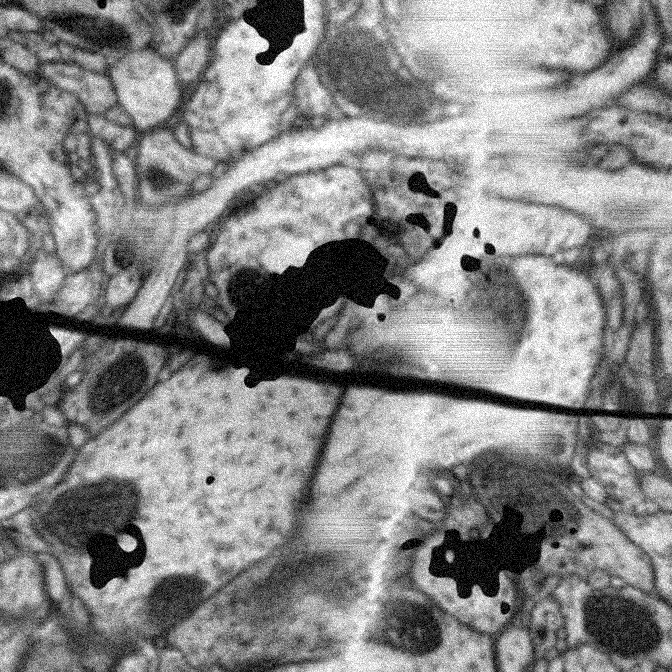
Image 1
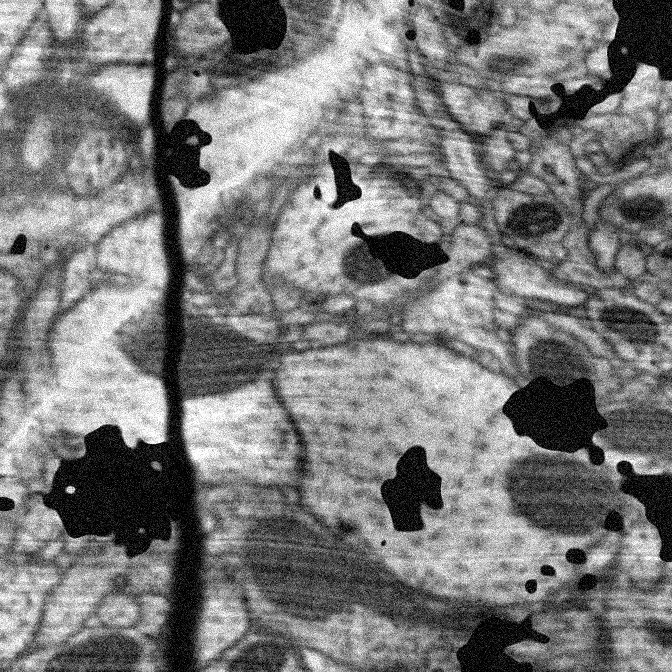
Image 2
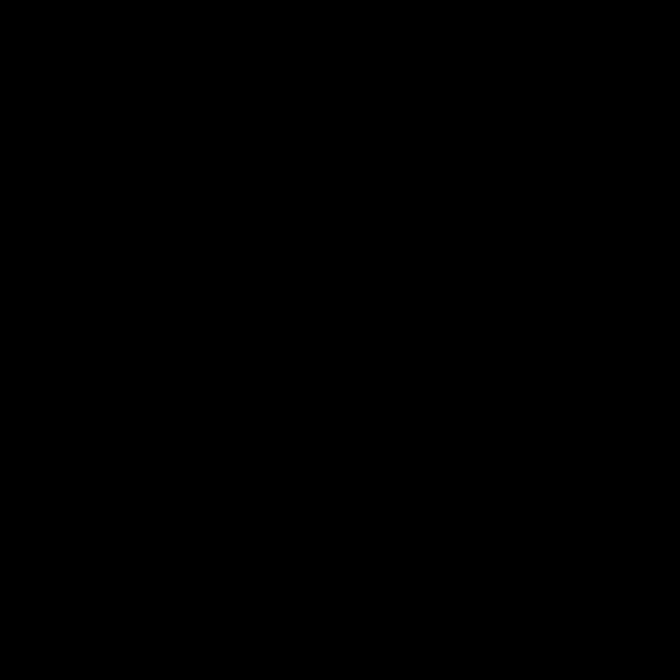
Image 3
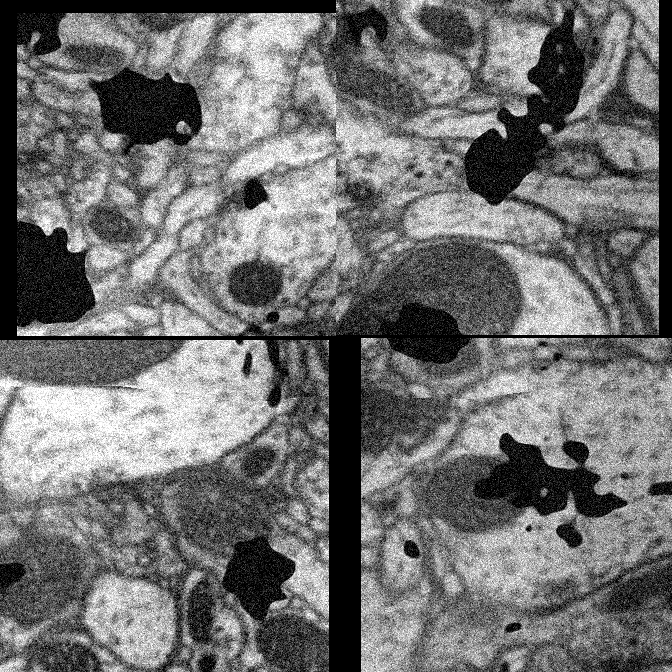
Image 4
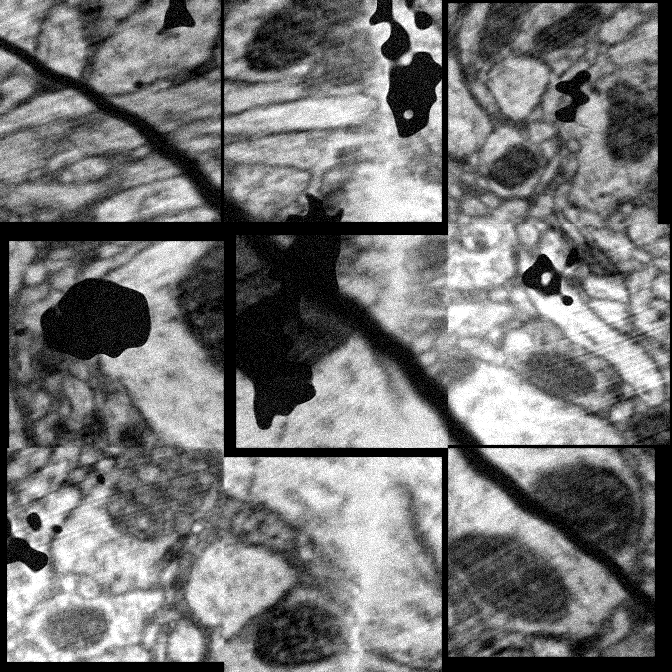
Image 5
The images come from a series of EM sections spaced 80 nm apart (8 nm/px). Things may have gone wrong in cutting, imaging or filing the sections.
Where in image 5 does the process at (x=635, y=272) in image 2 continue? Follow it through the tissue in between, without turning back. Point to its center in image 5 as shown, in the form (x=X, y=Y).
(x=648, y=224)

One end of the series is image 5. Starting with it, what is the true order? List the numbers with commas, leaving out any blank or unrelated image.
5, 1, 4, 2

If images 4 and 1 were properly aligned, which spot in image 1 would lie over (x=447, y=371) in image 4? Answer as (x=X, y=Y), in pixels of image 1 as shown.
(x=115, y=403)

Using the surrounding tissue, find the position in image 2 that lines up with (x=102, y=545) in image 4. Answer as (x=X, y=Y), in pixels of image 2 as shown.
(x=227, y=543)

